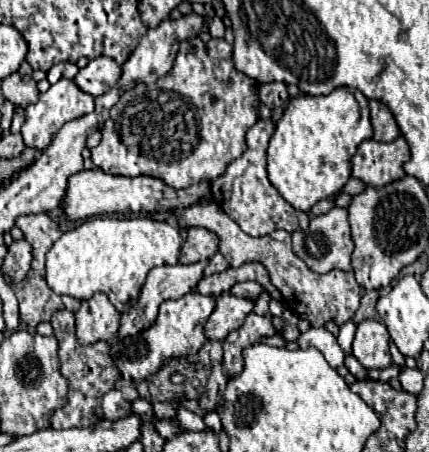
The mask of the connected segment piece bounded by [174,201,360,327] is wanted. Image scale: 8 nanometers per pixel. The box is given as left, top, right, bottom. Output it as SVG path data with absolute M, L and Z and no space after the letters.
M196 203L188 209L174 211L178 225L184 229L204 227L220 237L220 253L232 267L240 267L248 261L260 261L266 265L270 273L272 285L282 293L282 303L286 309L294 311L298 317L308 319L312 327L322 327L326 321L334 319L336 325L352 319L360 305L360 285L356 283L352 273L346 271L330 271L326 275L318 275L306 267L306 263L294 255L292 239L288 231L274 231L264 237L246 235L216 203Z

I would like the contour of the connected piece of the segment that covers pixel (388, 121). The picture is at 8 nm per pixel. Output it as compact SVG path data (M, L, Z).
M374 99L370 101L370 121L372 121L372 127L374 127L374 139L376 141L388 143L388 141L394 141L400 135L400 129L394 121L392 111L384 103L374 101Z

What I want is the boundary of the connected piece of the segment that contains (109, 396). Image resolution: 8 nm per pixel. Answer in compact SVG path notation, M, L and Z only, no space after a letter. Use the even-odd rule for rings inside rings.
M110 389L102 397L102 409L104 409L104 417L110 419L110 421L116 421L120 417L126 417L132 411L130 401L126 401L118 389Z

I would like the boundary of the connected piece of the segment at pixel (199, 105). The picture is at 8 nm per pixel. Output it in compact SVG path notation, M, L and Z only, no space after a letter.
M198 37L182 41L172 69L152 85L138 83L126 91L110 109L110 119L102 127L102 141L92 151L92 161L104 173L112 175L150 175L174 189L184 189L206 179L212 181L246 151L246 131L258 121L256 81L234 69L232 45L224 39L202 43Z

